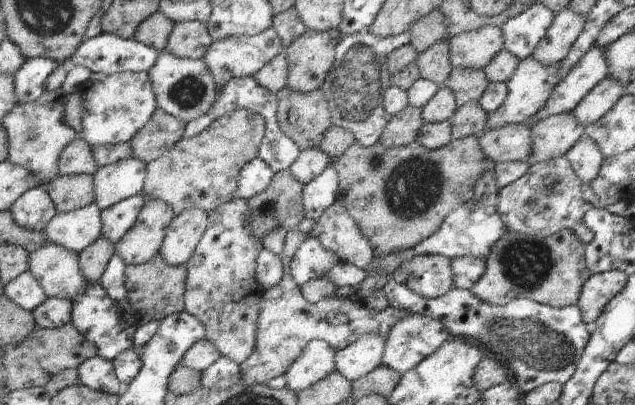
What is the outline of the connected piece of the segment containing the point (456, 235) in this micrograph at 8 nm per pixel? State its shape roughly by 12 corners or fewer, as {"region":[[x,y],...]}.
{"region":[[495,162],[475,196],[411,249],[375,257],[367,274],[392,274],[422,255],[485,259],[508,230],[497,209]]}

